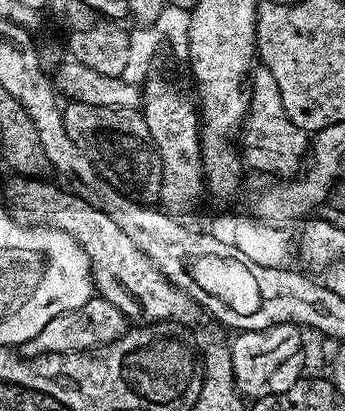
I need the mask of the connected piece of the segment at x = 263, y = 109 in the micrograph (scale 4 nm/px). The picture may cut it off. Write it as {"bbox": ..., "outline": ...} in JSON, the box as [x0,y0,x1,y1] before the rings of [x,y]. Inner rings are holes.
{"bbox":[241,66,309,175],"outline":[[[260,66],[250,80],[250,107],[241,128],[242,135],[241,155],[248,168],[251,166],[255,171],[268,171],[271,175],[291,175],[299,166],[304,166],[303,154],[309,151],[308,132],[289,121],[281,105],[277,80],[265,66]]]}

